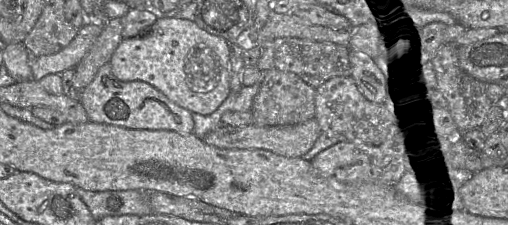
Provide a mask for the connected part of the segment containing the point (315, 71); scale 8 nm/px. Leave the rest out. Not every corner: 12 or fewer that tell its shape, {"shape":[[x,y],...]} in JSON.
{"shape":[[274,40],[275,67],[318,88],[351,76],[351,48]]}

